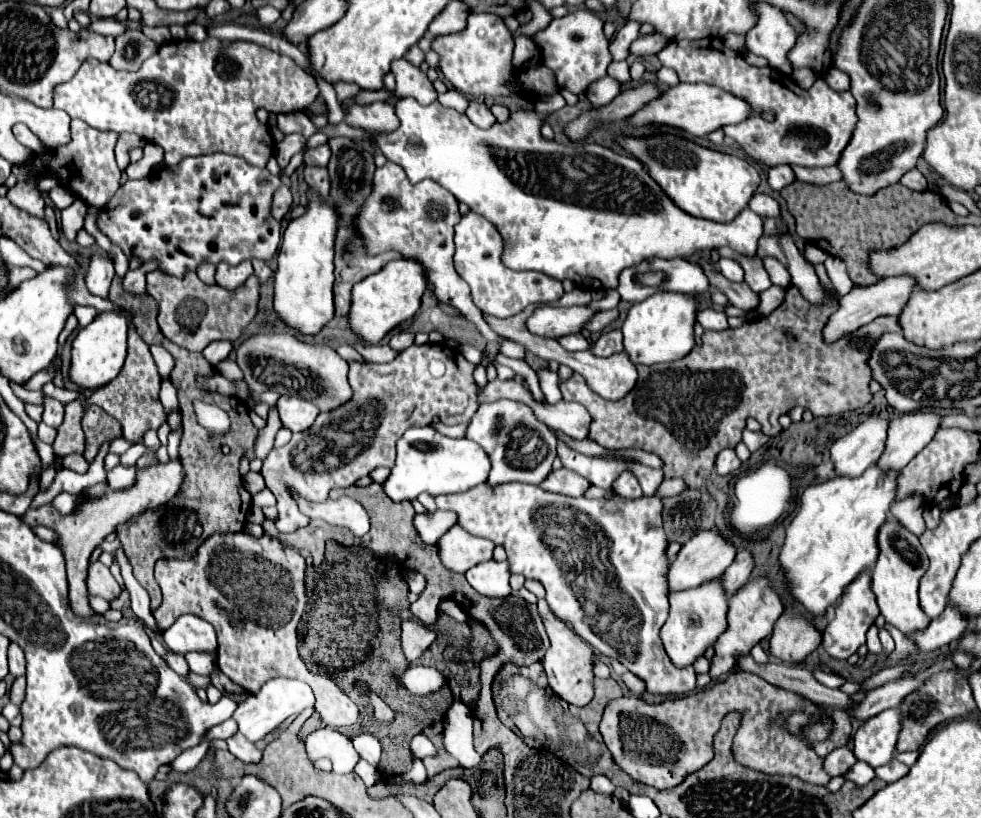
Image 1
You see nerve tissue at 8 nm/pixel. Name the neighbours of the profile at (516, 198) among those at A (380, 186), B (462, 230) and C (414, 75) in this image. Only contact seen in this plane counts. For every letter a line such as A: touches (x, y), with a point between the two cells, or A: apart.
A: touches (423, 179)
B: touches (504, 249)
C: touches (415, 99)

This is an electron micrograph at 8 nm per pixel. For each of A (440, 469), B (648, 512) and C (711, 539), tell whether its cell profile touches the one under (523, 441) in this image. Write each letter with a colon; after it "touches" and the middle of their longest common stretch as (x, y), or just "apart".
A: touches (484, 452)
B: touches (512, 481)
C: apart

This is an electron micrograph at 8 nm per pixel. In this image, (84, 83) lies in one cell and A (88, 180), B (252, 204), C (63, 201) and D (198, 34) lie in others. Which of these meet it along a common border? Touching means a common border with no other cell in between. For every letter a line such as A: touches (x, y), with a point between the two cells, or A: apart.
A: touches (95, 127)
B: touches (220, 152)
C: apart
D: touches (196, 40)

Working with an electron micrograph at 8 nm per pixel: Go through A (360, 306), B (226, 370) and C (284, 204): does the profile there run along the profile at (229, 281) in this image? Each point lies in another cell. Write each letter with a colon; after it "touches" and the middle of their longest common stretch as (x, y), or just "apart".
A: apart
B: apart
C: apart

